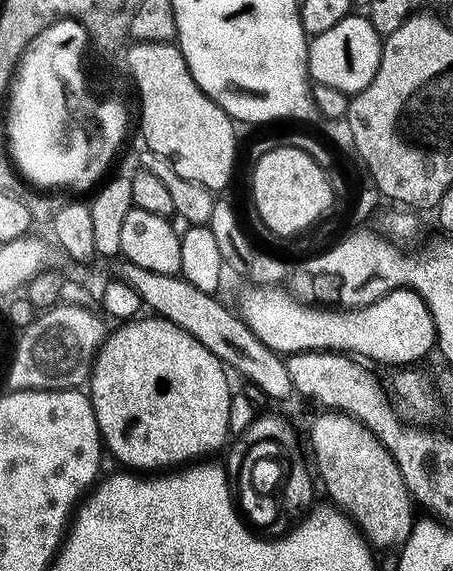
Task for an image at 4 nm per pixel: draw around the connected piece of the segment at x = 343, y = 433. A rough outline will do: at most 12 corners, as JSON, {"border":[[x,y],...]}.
{"border":[[343,412],[311,424],[315,472],[370,547],[399,548],[415,502],[381,440]]}

